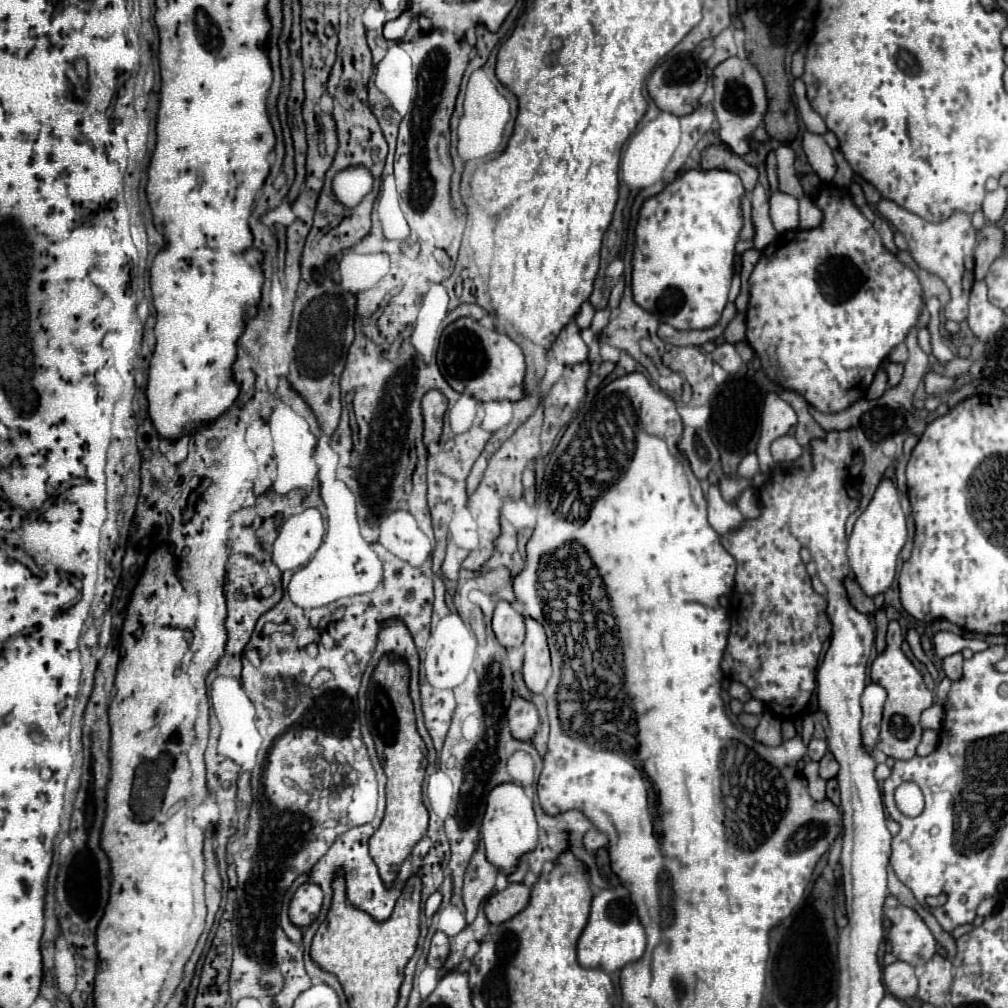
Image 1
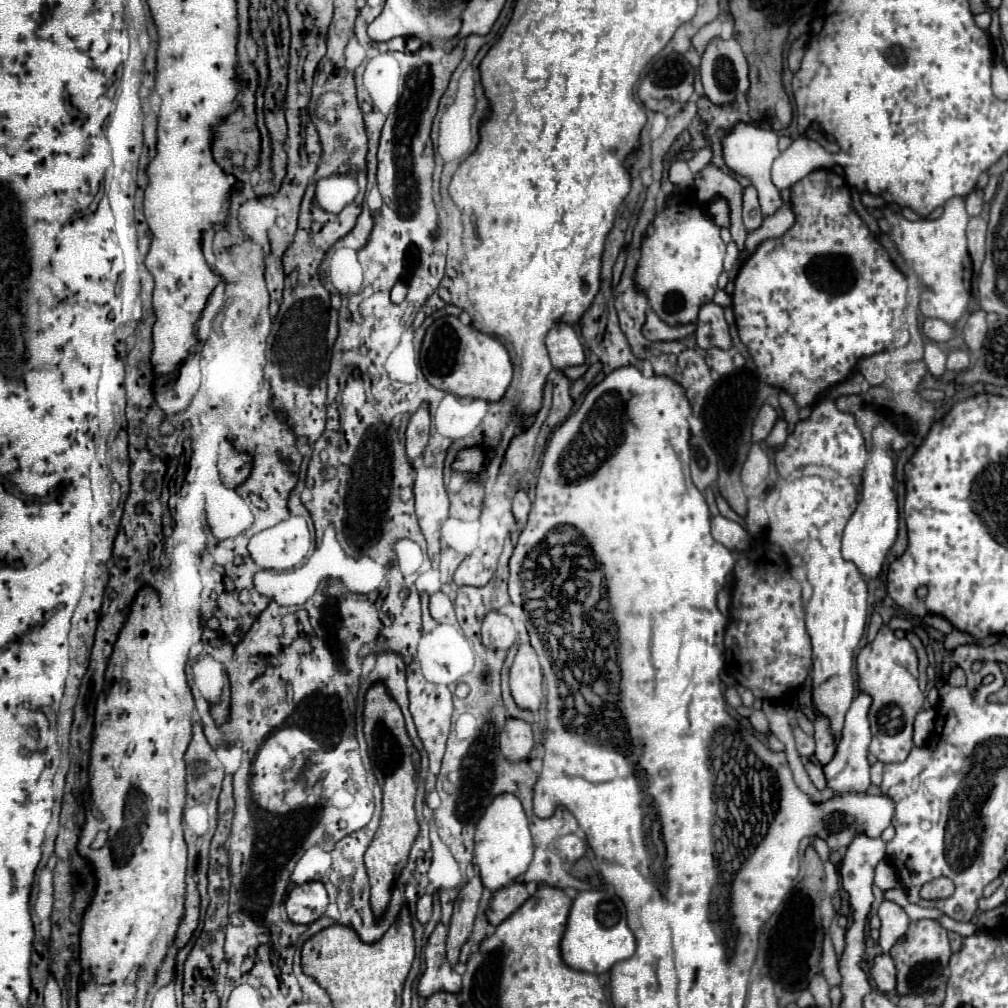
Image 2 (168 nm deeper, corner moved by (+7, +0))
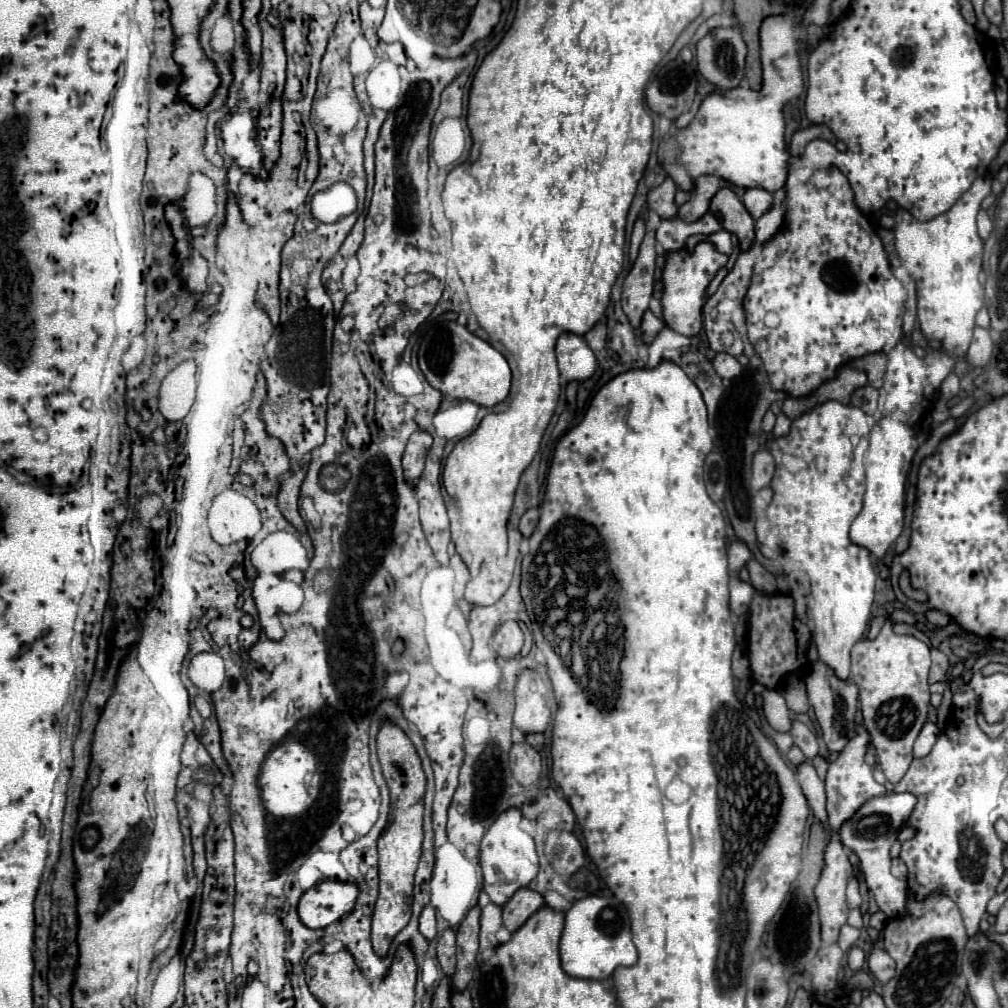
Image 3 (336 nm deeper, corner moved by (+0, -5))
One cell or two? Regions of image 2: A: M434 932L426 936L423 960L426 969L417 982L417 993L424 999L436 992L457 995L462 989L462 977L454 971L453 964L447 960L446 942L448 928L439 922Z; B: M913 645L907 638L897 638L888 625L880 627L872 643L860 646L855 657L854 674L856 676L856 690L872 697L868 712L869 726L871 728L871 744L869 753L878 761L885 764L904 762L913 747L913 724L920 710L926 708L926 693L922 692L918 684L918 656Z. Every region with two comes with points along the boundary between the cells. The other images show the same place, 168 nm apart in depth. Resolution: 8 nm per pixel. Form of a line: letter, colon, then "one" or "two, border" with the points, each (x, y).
A: one
B: one

